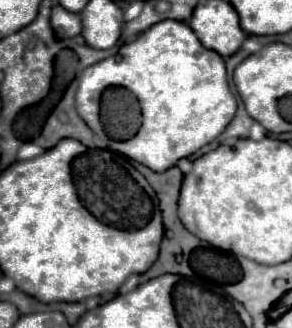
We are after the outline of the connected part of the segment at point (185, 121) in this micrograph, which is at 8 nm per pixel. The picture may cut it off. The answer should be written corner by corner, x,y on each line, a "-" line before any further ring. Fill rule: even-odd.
164,20
164,22
154,24
150,30
138,34
136,40
124,44
114,56
102,60
98,64
92,64
82,72
78,92
76,92
76,110
78,110
80,118
92,128
92,132
98,134
102,140
106,140
114,152
120,152
120,154
148,166
154,172
164,172
164,170
172,168
180,158
188,158
202,146
210,144
230,124
230,120
236,114
236,98
232,96
232,92
228,88
222,56
204,48
188,24
-
114,84
120,84
120,86
132,90
142,108
142,126
140,126
138,134
126,142
110,142
102,130
100,116
98,116
100,96
106,88
110,88

